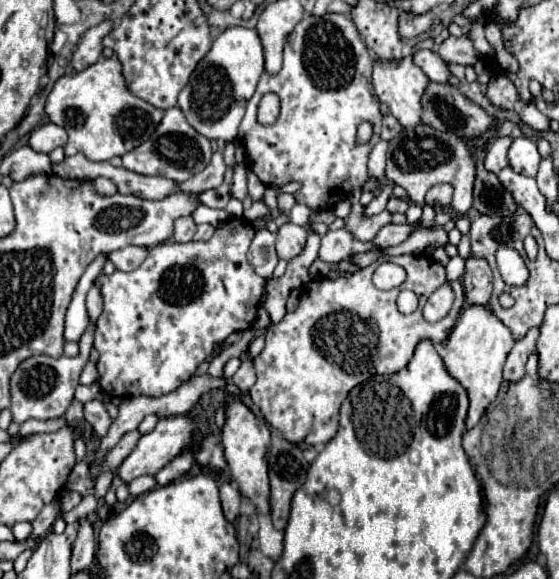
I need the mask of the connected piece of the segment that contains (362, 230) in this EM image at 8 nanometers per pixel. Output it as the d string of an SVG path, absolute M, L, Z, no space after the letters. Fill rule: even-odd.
M355 203L351 215L345 221L347 221L347 229L357 239L371 241L381 227L385 227L385 225L391 223L391 213L389 211L383 211L383 213L375 215L375 217L363 217L363 207L359 203Z

